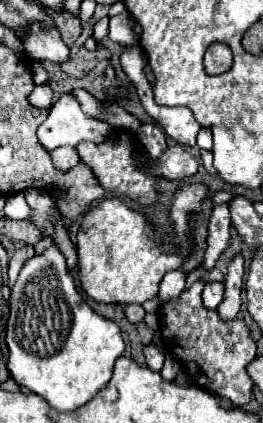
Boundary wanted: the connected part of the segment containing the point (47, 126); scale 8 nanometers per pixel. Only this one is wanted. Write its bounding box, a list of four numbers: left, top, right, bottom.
[37,93,117,151]

